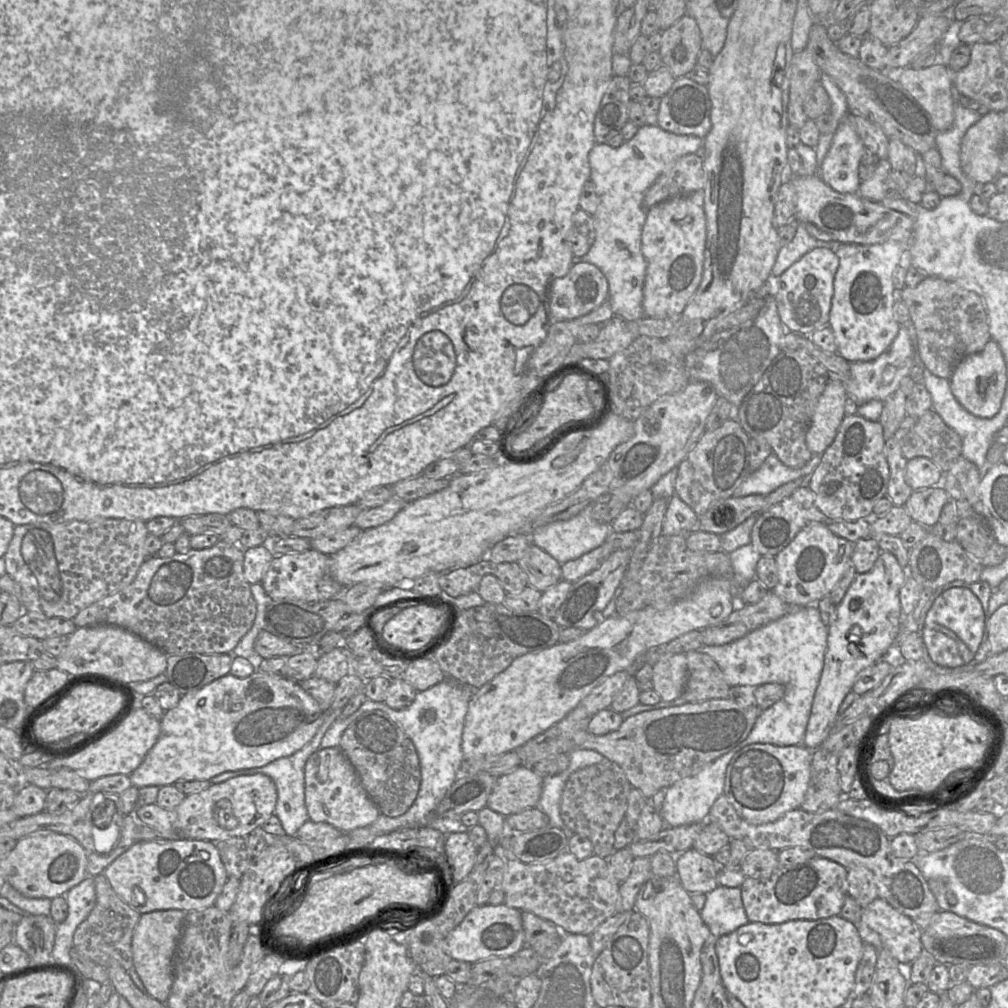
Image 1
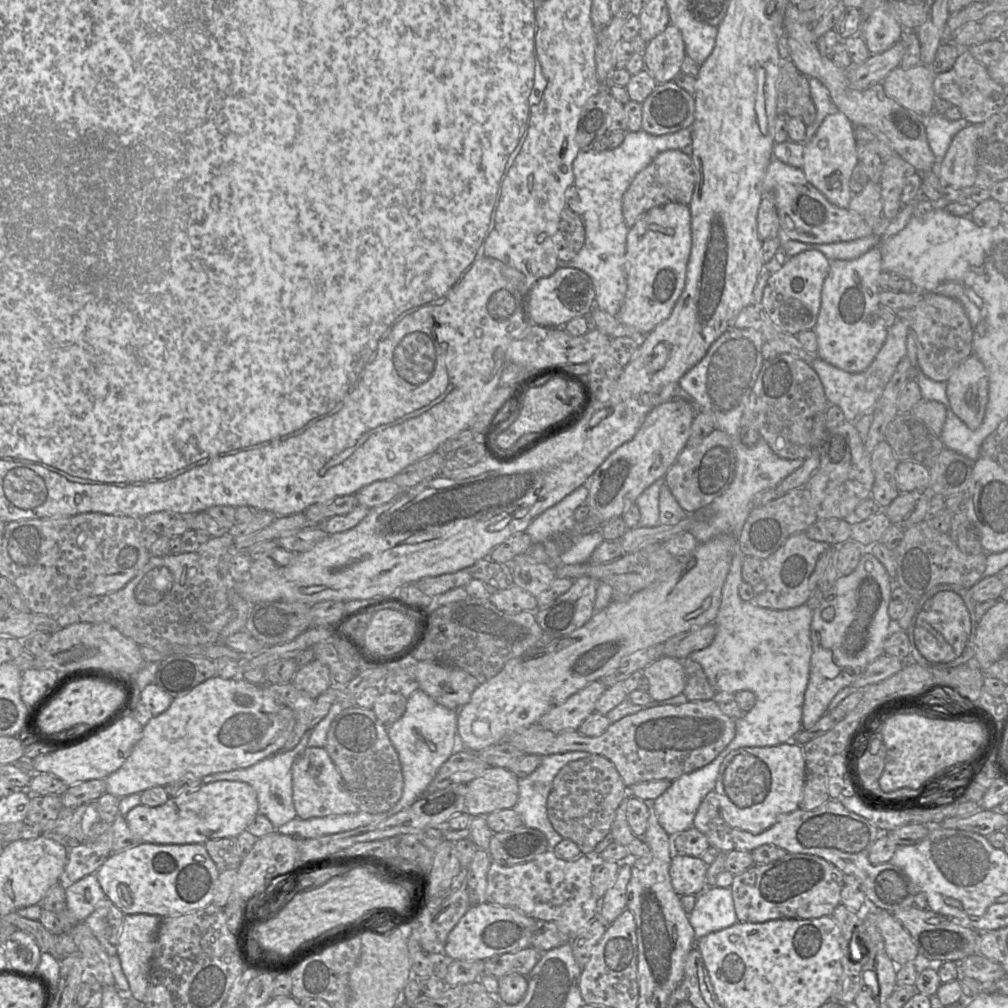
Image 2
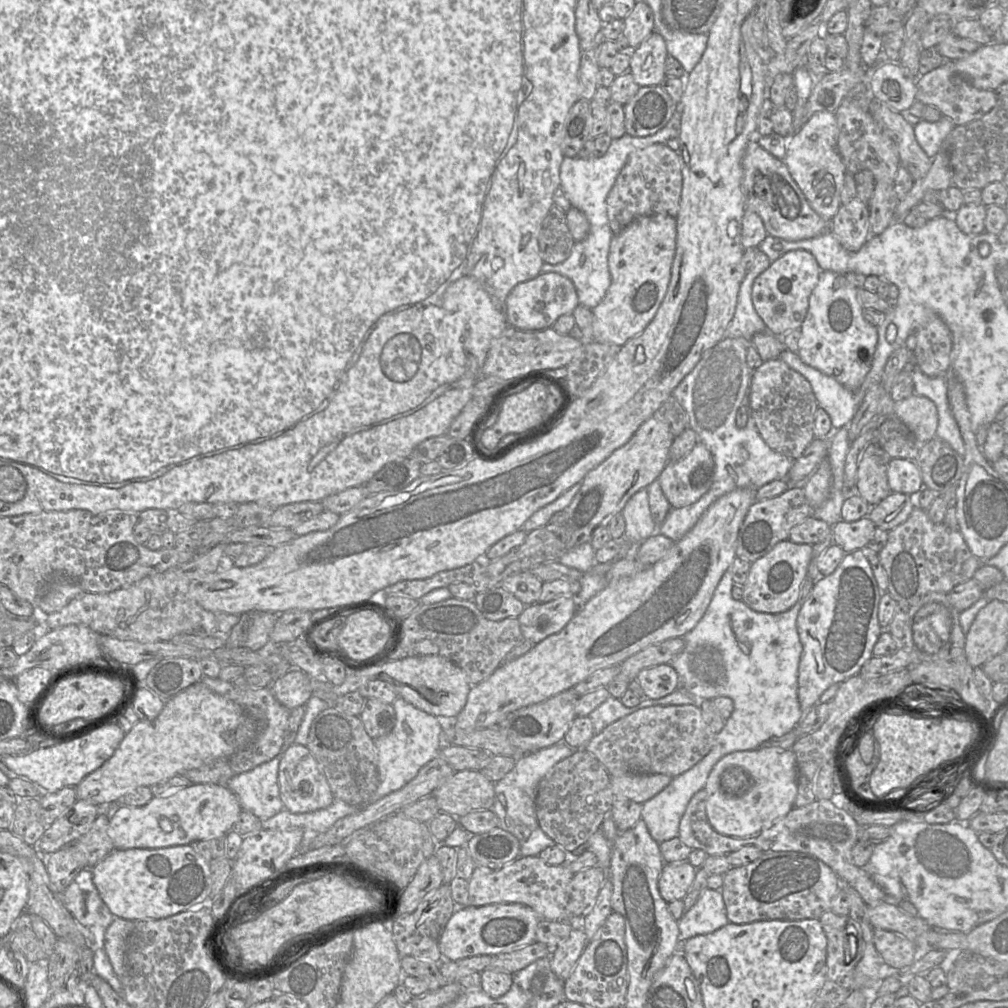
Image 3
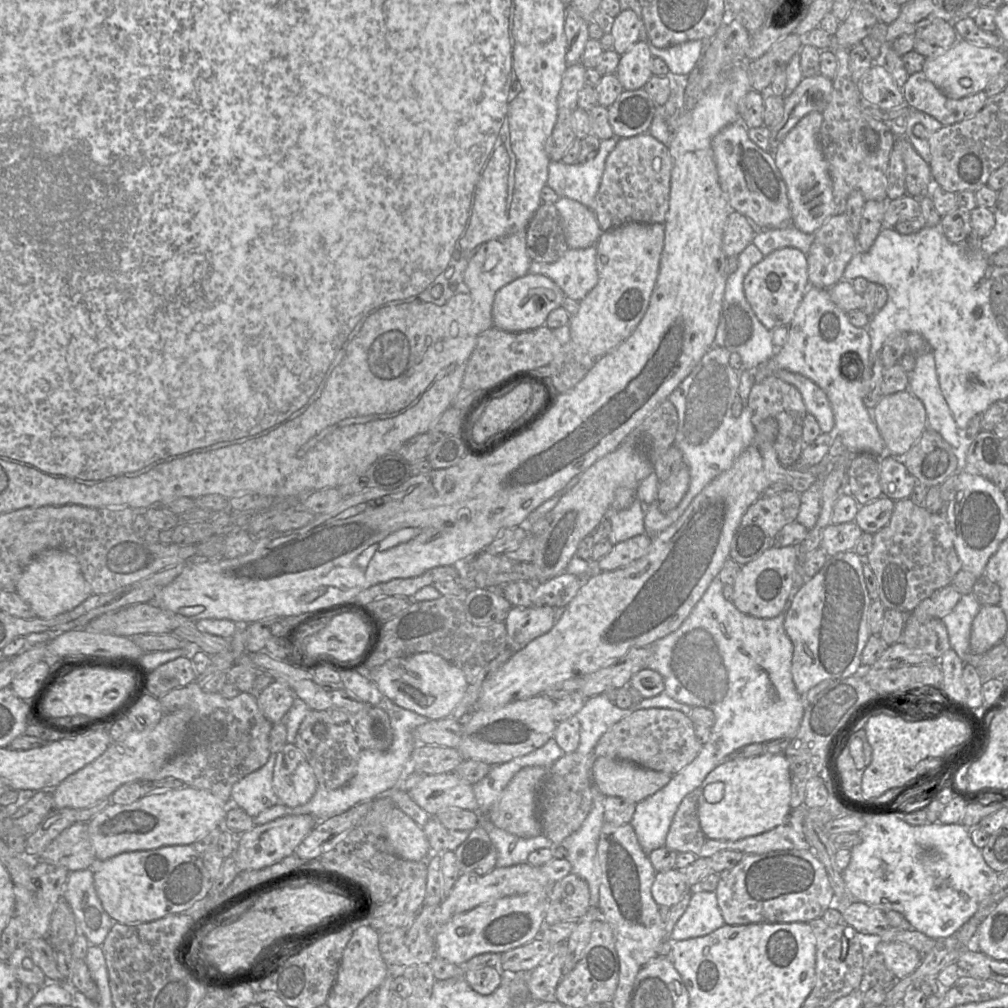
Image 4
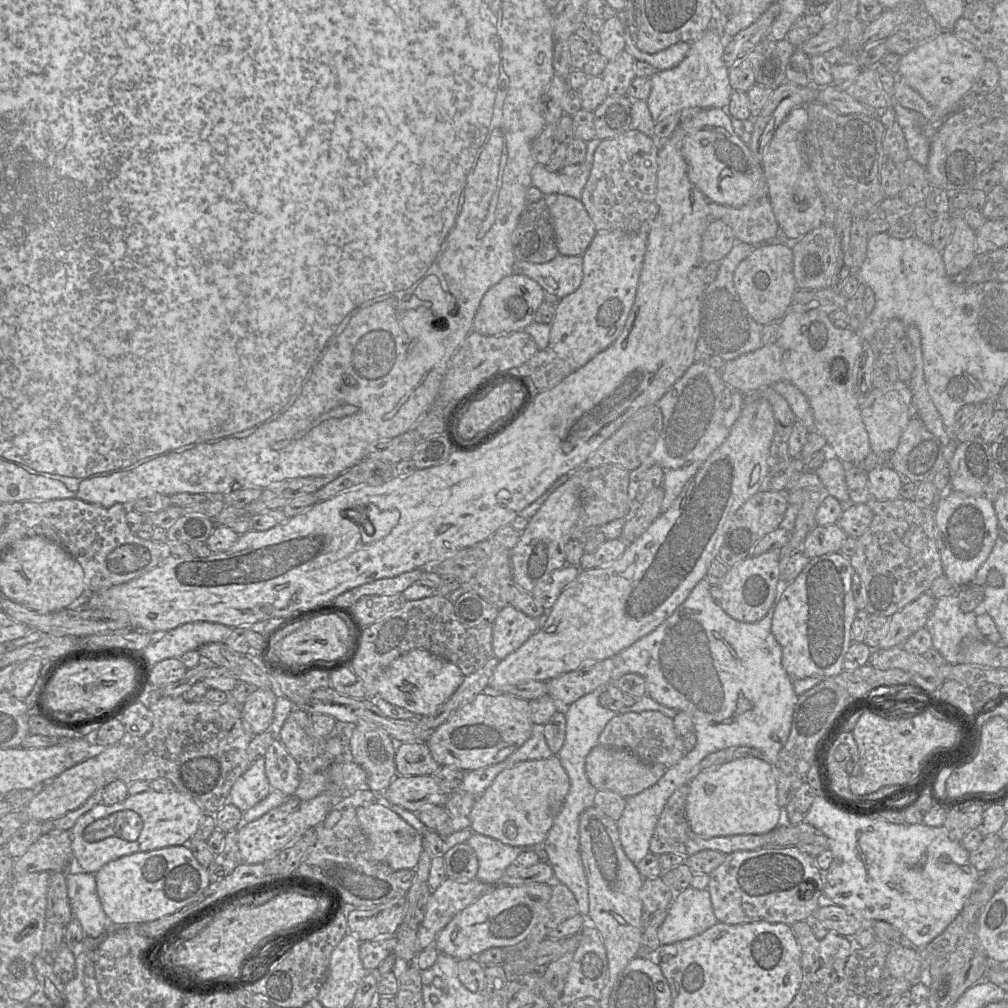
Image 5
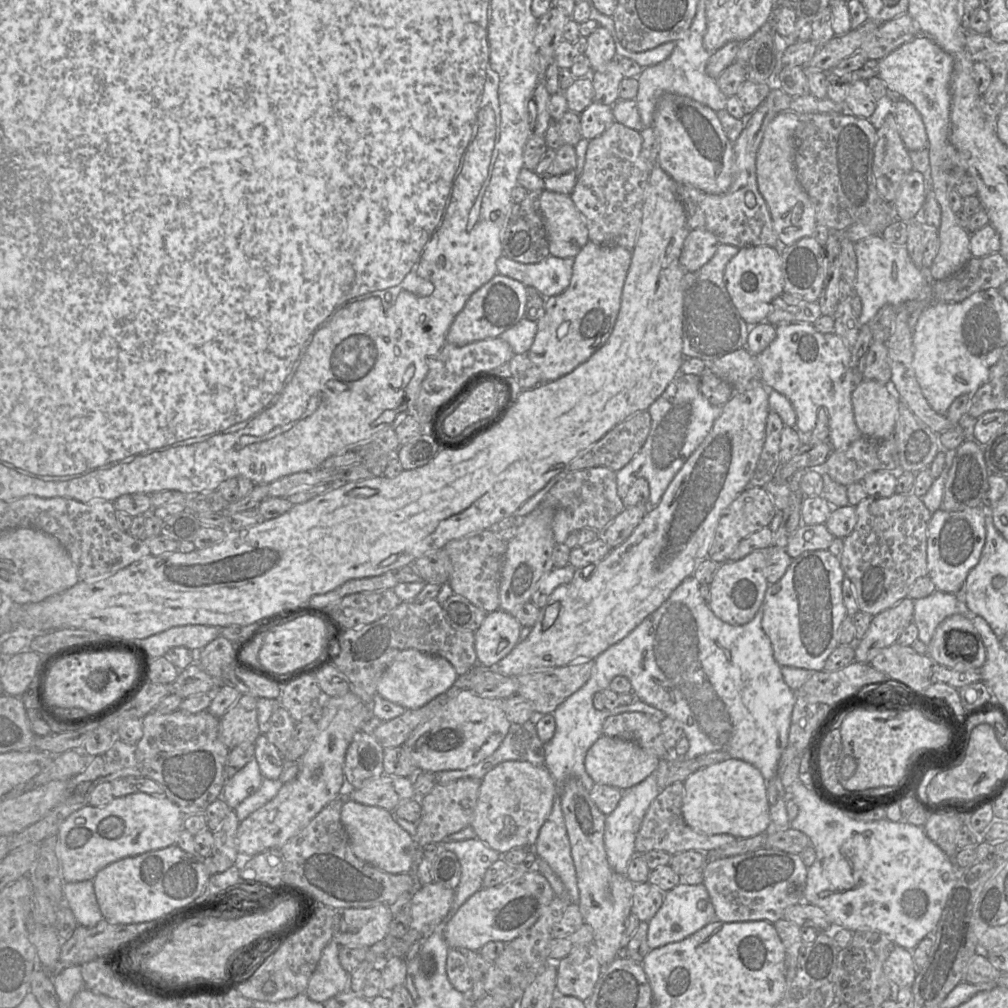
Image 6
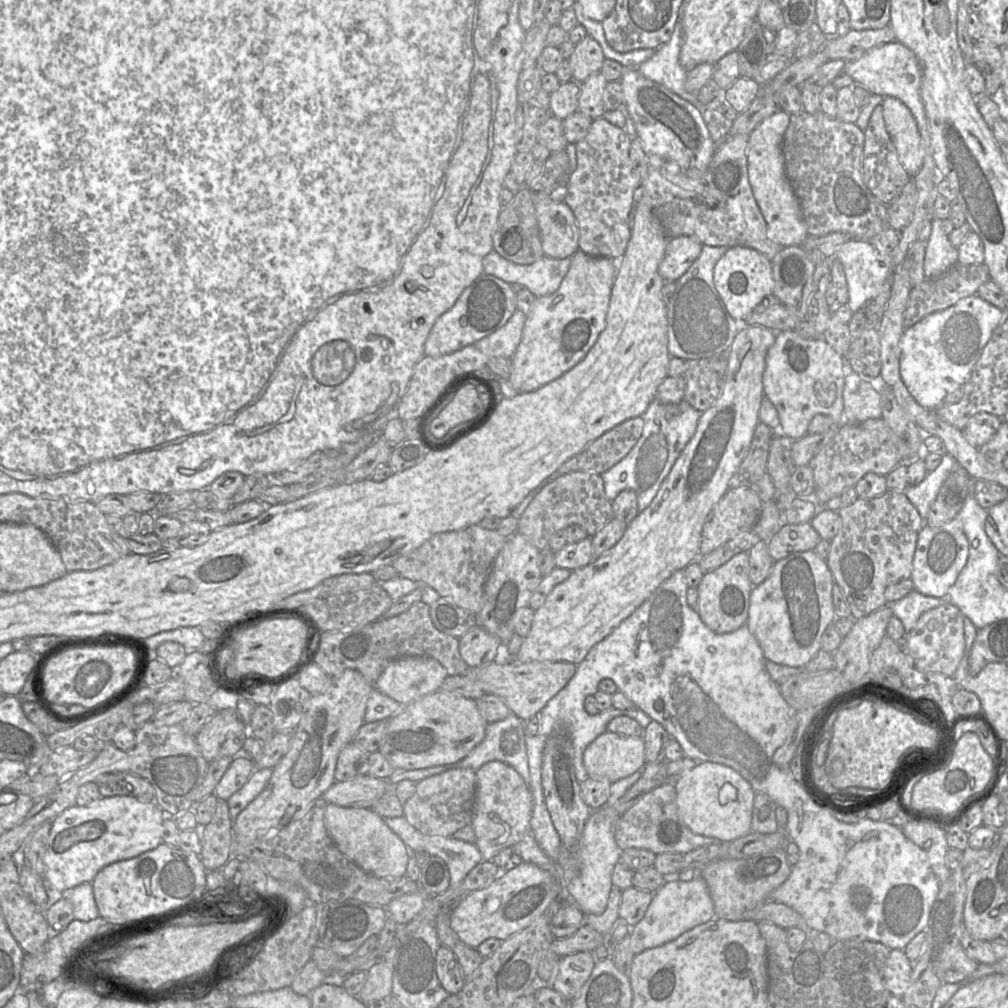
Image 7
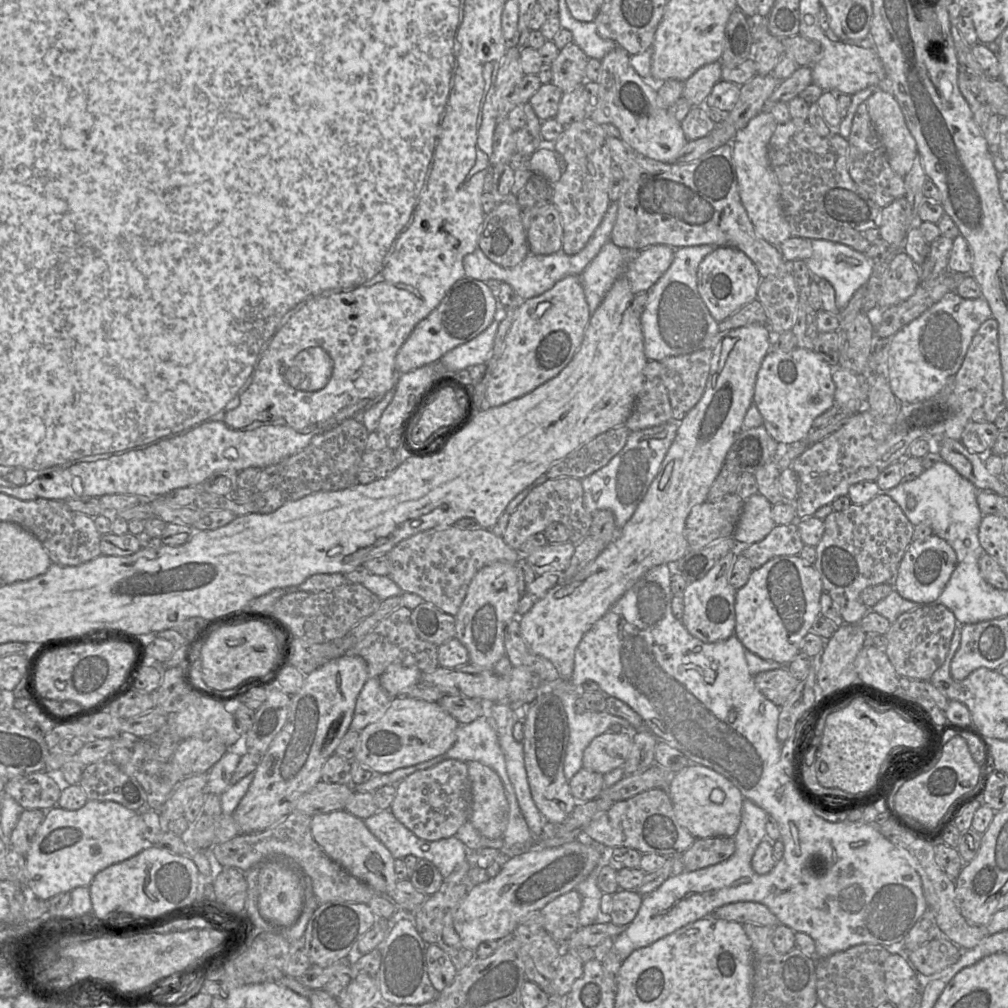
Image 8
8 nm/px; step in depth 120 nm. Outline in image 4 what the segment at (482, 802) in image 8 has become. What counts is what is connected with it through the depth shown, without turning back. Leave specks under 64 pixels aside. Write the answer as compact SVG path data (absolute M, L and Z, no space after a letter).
M527 766L519 770L488 811L489 820L496 827L520 838L532 838L543 834L538 817L536 796L547 771L548 768L542 766Z

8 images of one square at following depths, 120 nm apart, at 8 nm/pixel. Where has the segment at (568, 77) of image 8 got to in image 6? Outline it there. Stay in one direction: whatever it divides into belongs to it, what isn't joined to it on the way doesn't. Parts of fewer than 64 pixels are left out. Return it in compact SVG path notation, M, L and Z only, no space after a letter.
M598 26L587 37L587 47L583 53L589 60L592 72L597 71L616 59L615 37L603 26Z

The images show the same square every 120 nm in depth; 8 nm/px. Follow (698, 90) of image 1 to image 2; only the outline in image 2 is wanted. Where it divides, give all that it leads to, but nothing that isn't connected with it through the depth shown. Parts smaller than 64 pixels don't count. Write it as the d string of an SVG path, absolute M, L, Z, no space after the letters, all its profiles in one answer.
M673 81L658 84L642 102L641 129L649 134L664 135L690 129L694 119L693 95Z

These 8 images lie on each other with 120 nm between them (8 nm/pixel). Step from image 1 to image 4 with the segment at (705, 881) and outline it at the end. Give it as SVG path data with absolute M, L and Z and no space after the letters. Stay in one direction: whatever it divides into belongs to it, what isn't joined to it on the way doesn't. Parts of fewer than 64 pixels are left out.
M674 868L656 874L651 893L659 906L671 907L677 904L690 888L684 873Z

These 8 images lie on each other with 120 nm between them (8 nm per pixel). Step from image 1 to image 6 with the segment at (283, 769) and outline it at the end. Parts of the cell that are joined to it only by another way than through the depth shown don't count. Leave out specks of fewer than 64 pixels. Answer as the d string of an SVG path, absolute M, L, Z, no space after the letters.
M253 757L240 771L227 780L220 799L235 810L243 800L259 789L263 779L259 764Z

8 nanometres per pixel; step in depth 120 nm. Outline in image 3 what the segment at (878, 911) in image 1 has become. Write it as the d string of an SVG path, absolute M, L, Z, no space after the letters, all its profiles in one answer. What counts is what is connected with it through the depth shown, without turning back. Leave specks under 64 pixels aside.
M874 929L874 945L885 964L905 970L914 962L915 945L906 937L892 931Z

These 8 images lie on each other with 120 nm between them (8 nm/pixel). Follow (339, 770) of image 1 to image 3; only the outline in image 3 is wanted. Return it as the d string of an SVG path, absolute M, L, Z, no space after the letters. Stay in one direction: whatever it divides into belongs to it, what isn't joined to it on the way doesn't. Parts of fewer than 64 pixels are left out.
M291 745L280 761L278 785L284 809L306 813L328 807L335 799L325 775L307 746Z

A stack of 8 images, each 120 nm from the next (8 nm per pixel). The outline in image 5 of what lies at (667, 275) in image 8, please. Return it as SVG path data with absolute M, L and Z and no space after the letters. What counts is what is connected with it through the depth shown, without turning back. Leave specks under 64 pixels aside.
M736 242L731 251L720 260L716 278L707 285L701 296L700 317L696 352L698 355L733 360L763 346L762 325L755 322L742 304L733 283L734 271L741 261L750 255L755 246Z

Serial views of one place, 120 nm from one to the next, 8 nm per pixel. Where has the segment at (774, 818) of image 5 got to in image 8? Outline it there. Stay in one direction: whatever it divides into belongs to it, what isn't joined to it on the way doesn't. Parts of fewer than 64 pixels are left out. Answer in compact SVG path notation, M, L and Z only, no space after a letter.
M690 763L672 775L667 791L678 822L694 838L732 838L736 834L745 799L740 790L723 775L708 767Z

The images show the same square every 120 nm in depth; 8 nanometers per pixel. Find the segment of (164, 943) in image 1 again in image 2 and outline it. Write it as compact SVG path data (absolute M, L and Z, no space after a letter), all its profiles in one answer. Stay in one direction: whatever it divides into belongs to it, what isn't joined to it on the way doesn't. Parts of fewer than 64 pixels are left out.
M148 914L125 915L118 938L117 956L133 998L143 1001L150 963L161 918Z

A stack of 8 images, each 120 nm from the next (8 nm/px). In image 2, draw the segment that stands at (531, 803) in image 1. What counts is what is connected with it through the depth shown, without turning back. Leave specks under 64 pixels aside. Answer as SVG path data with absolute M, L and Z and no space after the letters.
M488 767L481 776L466 784L465 813L487 815L513 808L518 801L518 781L519 778L507 768Z

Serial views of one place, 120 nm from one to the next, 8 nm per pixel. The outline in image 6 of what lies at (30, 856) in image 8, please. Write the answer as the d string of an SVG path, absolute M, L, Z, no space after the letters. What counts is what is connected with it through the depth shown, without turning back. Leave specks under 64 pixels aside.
M142 792L115 797L103 807L86 805L75 811L60 825L56 834L56 855L64 883L93 881L96 874L111 863L176 845L179 833L184 829L184 816L180 808L167 797L156 797Z

